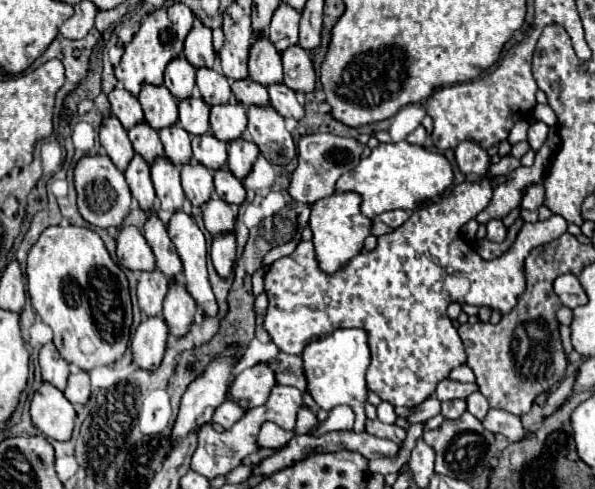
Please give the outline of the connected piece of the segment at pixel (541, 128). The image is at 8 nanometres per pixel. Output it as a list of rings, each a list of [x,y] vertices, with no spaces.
[[[535,122],[533,126],[529,126],[527,142],[529,142],[529,146],[531,146],[533,152],[537,152],[537,150],[543,146],[543,142],[545,142],[545,138],[547,138],[547,130],[549,130],[549,128],[547,128],[543,122]]]

